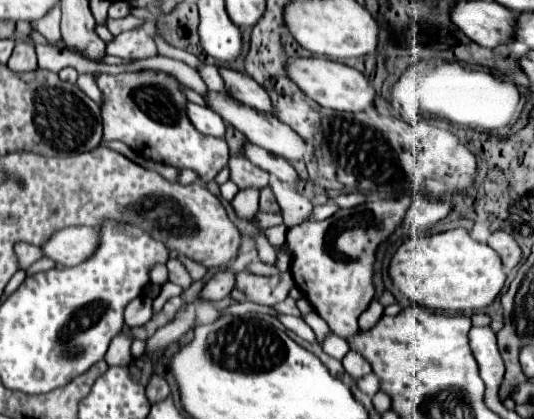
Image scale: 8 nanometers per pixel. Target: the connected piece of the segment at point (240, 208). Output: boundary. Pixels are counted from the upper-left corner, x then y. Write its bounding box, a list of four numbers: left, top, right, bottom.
[231,189,259,219]

